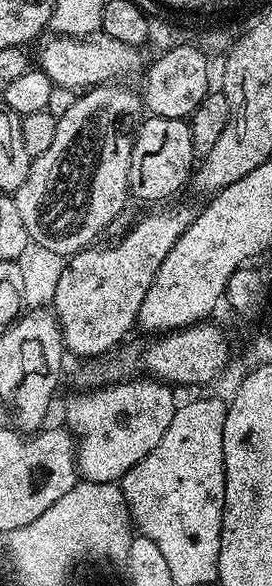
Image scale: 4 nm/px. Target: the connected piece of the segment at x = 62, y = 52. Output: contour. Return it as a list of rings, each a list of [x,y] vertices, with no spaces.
[[[97,33],[92,37],[54,34],[52,38],[41,47],[39,67],[45,71],[52,83],[59,87],[92,89],[120,80],[117,79],[120,75],[135,70],[141,63],[142,52],[131,45],[123,45],[123,41],[115,41],[115,37]]]

